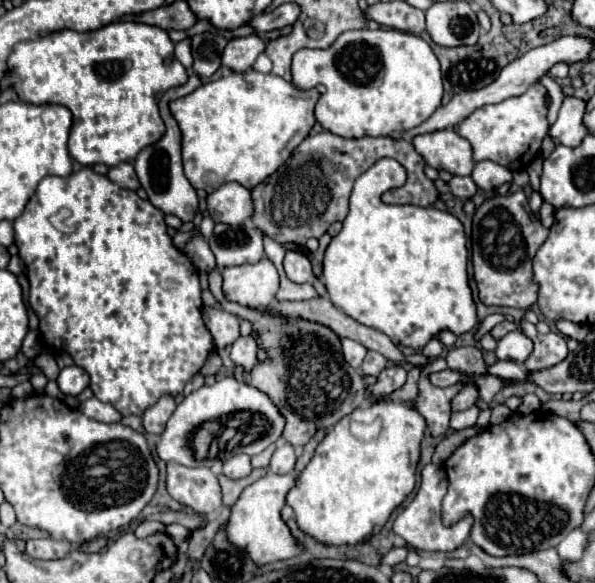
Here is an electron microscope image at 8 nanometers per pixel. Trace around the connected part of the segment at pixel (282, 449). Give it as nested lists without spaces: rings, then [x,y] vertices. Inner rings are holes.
[[[281,442],[281,444],[277,446],[273,458],[271,458],[271,466],[269,466],[269,468],[271,468],[271,472],[275,472],[275,474],[287,474],[287,472],[293,470],[295,460],[297,460],[295,448],[293,448],[291,444],[287,444],[287,442]]]

